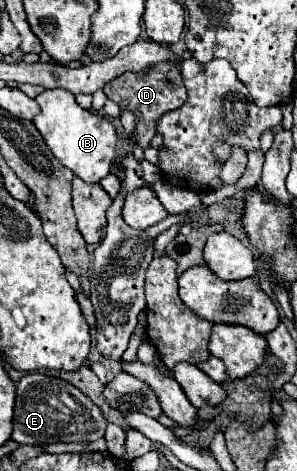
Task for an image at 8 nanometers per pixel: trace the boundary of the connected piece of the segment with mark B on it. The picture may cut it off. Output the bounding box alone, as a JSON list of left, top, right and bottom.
[32,89,118,183]

